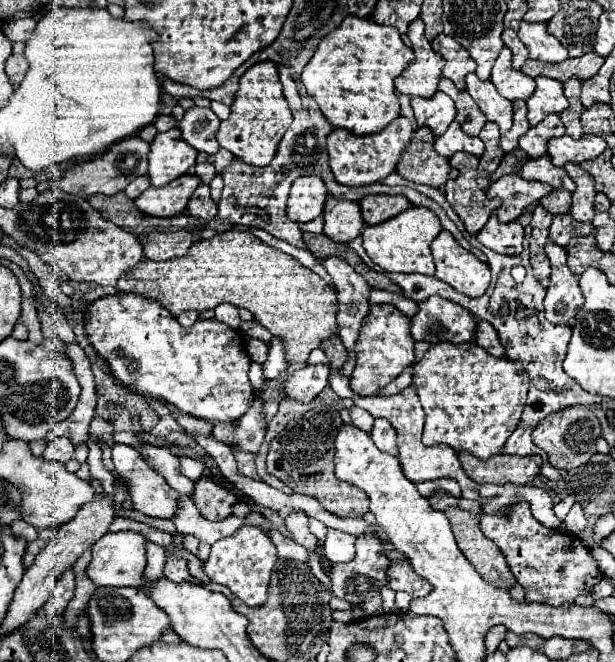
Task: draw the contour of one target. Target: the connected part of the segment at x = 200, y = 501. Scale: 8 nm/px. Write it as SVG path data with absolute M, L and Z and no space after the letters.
M202 476L194 482L194 494L192 500L198 508L198 512L206 520L224 520L232 514L232 506L238 502L236 494L232 490L226 490L222 484L214 482L208 476Z

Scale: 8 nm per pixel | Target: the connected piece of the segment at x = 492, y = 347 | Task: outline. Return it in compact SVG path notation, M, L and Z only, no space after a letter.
M478 322L476 344L482 346L482 348L484 348L486 352L490 352L492 356L504 356L504 346L500 344L500 338L498 338L496 330L494 330L488 322Z

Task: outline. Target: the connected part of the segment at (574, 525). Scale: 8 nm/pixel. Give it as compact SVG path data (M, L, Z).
M578 502L572 506L572 510L568 512L568 516L564 518L564 526L566 526L570 532L574 532L574 534L578 534L578 531L583 530L584 526L586 526L584 508L582 508Z

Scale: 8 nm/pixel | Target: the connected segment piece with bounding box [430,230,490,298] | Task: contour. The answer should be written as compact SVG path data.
M442 230L430 244L436 278L450 284L454 290L476 298L482 296L490 284L490 268L472 252L464 250L450 232Z

